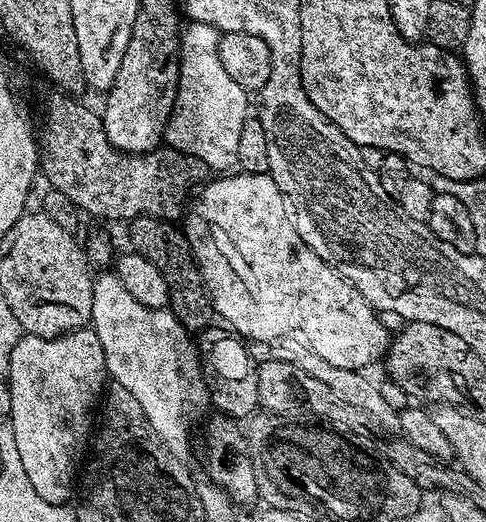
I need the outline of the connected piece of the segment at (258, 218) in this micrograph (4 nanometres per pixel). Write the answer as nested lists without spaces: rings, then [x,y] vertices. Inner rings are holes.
[[[237,171],[217,176],[220,176],[217,180],[209,179],[195,193],[182,220],[184,237],[200,267],[215,315],[219,319],[221,316],[227,327],[248,342],[271,342],[280,336],[299,334],[312,347],[314,354],[326,358],[330,366],[342,366],[342,370],[368,370],[375,360],[383,361],[390,347],[390,332],[384,329],[380,321],[383,319],[345,276],[322,262],[322,258],[302,242],[296,220],[288,213],[290,205],[272,175]]]

